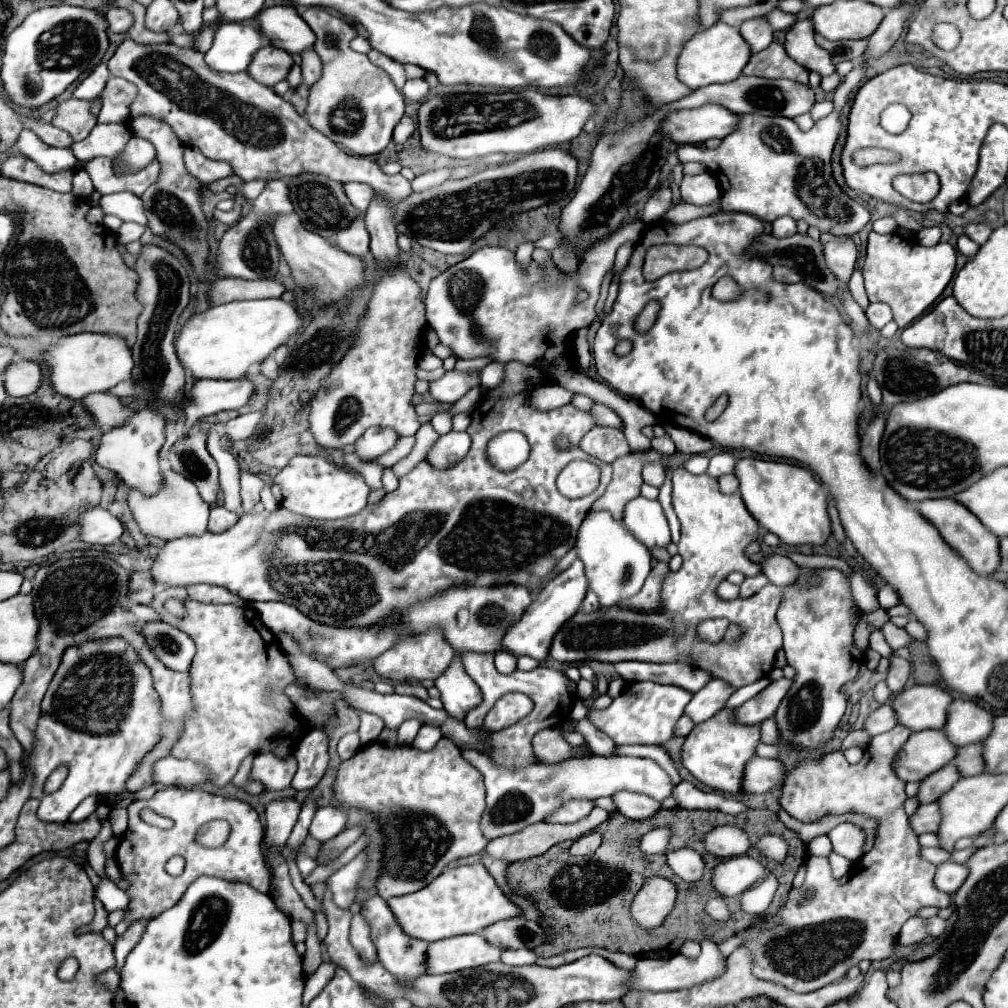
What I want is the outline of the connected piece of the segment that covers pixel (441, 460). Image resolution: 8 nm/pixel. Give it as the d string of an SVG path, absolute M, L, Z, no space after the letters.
M450 431L436 441L436 445L430 449L426 461L434 467L452 467L454 463L458 463L466 457L470 445L472 445L472 439L468 433Z

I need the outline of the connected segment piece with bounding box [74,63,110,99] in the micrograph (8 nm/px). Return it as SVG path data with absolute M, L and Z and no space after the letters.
M100 63L100 65L90 73L90 77L86 77L86 79L74 89L74 97L78 97L78 99L94 99L94 97L98 97L100 91L104 89L108 77L110 77L108 65L106 65L106 63Z

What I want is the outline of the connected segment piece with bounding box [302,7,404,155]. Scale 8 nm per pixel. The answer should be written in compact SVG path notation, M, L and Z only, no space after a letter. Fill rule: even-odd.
M320 7L306 9L302 17L316 35L314 49L320 55L320 61L324 65L322 77L310 87L308 107L304 117L316 131L322 131L338 147L354 155L380 153L390 143L392 131L404 115L404 95L394 87L394 83L390 83L390 77L382 69L370 63L366 55L352 51L350 41L358 37L358 31L352 25L344 23L342 19L330 15L326 9ZM342 101L350 105L350 115L352 115L352 125L346 133L334 131L330 125L330 117Z

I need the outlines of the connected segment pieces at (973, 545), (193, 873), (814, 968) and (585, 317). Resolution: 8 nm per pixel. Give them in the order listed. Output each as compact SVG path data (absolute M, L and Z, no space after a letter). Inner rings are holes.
M928 499L918 503L918 511L922 511L922 515L932 521L932 525L940 531L942 539L954 547L968 563L970 567L978 573L978 575L986 575L990 577L992 573L998 571L1000 567L1000 539L996 535L992 535L978 519L976 515L972 515L964 505L960 505L954 499Z
M166 787L156 791L156 795L148 801L132 801L128 807L130 821L124 837L118 843L118 853L116 853L116 863L120 869L120 875L124 881L128 881L128 897L130 903L124 909L124 919L128 923L136 923L140 919L154 919L162 911L174 907L188 885L198 879L200 875L214 875L222 877L228 881L238 881L238 883L248 883L260 893L270 891L270 873L266 871L262 853L260 853L260 841L262 841L262 823L258 819L258 813L244 801L214 795L202 789L186 789L186 787ZM150 807L162 817L170 817L174 821L172 829L160 829L160 827L150 827L140 819L140 809ZM224 819L230 823L230 835L238 835L238 841L234 843L224 843L220 849L210 849L204 847L196 841L196 833L202 825ZM182 855L186 859L184 873L178 877L172 877L166 873L166 863L170 857Z
M896 725L888 733L872 737L862 761L856 765L850 765L840 751L834 751L818 761L798 763L786 779L780 803L794 819L810 823L830 814L863 813L878 821L878 829L874 847L852 865L848 877L834 879L822 871L812 875L812 871L822 869L824 859L810 857L804 885L790 889L788 901L774 915L738 933L744 935L760 929L742 941L754 957L752 973L758 979L784 985L796 993L816 991L842 979L848 967L862 959L882 961L892 957L902 925L920 907L950 905L950 895L938 891L932 883L936 865L918 855L918 837L910 831L908 815L902 807L906 783L892 771L892 761L908 735L906 727ZM806 891L812 891L812 895L806 897Z
M640 219L620 227L606 243L598 243L594 251L584 255L578 279L566 275L560 285L544 283L536 263L522 271L512 251L482 247L432 279L426 297L428 325L436 331L440 343L448 345L458 359L490 355L500 363L520 361L546 371L554 359L566 357L570 333L592 323L596 317L594 307L600 297L600 283L614 265L616 249L626 241L638 241L644 227ZM578 289L586 289L588 299L574 305Z

